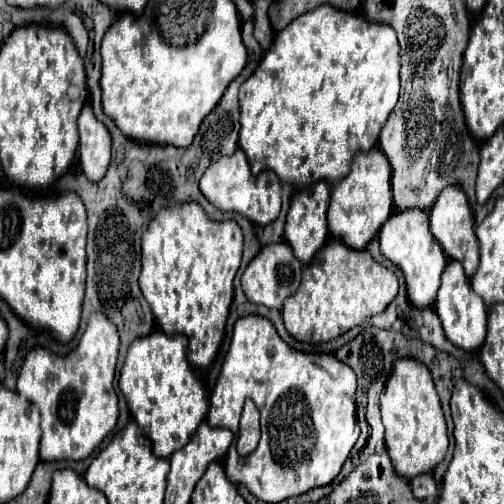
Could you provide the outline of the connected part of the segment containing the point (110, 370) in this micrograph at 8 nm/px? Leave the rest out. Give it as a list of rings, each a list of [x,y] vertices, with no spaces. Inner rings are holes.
[[[94,312],[80,344],[64,358],[44,346],[34,346],[28,352],[18,378],[18,394],[40,410],[42,460],[84,460],[114,430],[118,420],[118,396],[112,382],[118,346],[120,338],[116,326],[102,312]]]

